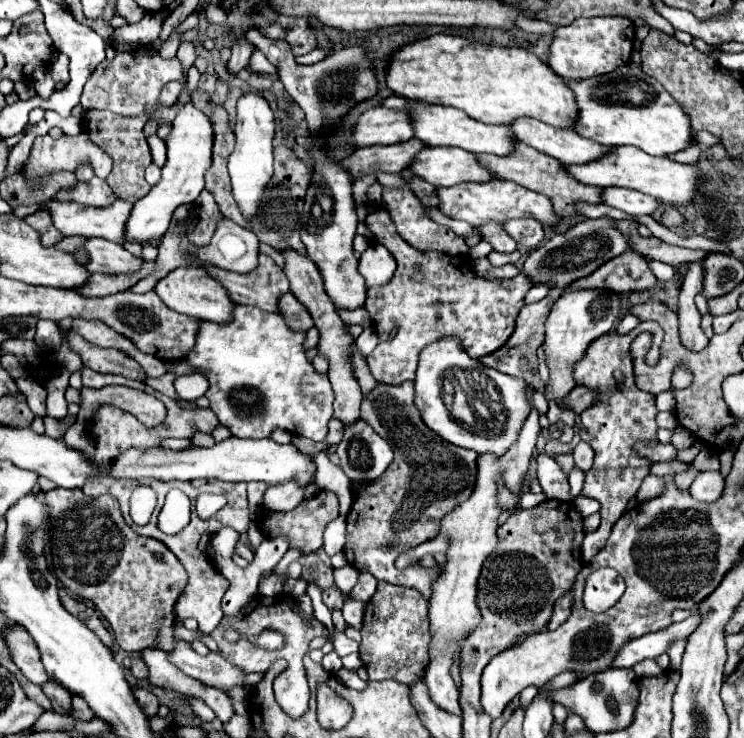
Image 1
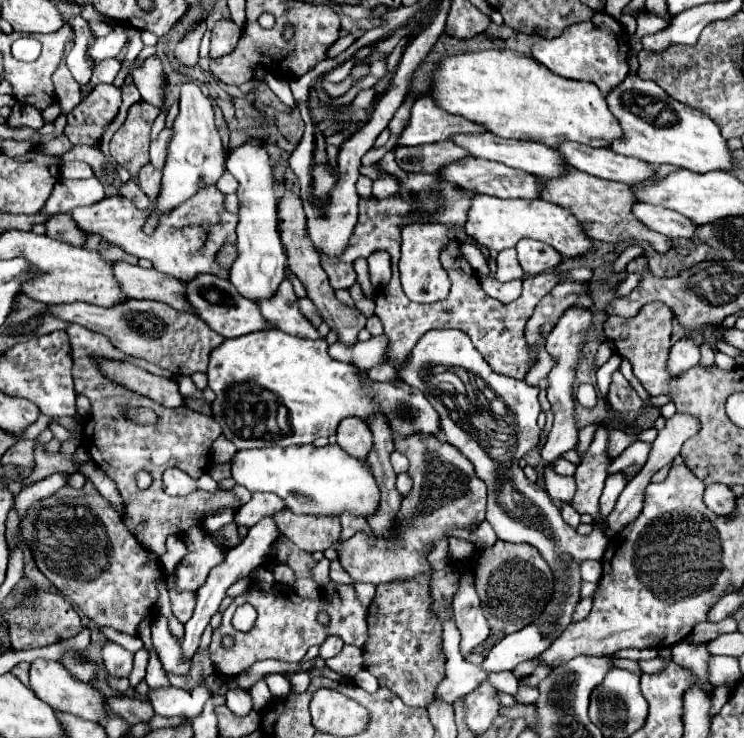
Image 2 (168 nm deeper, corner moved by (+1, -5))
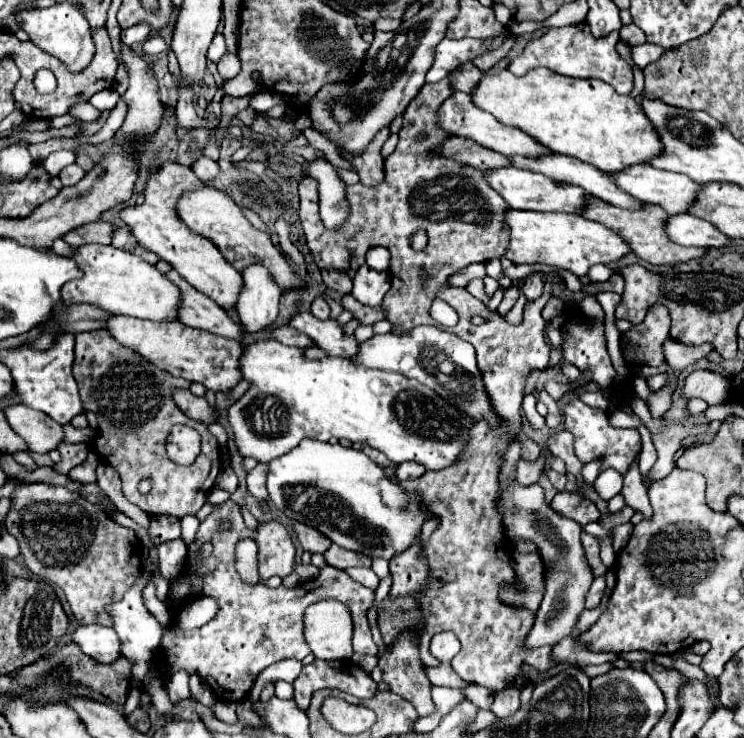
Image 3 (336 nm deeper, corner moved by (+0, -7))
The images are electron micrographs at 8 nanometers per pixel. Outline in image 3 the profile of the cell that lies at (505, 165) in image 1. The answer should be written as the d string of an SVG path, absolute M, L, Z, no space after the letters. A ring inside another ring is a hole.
M585 195L585 201L587 203L581 207L581 217L597 221L605 225L607 229L613 229L631 247L631 251L643 261L649 261L653 265L665 265L665 263L675 263L675 261L689 261L705 253L703 249L683 247L667 239L667 235L663 233L663 219L667 219L667 213L661 205L643 203L641 209L621 209L611 203L603 203L601 199L593 199L593 195Z

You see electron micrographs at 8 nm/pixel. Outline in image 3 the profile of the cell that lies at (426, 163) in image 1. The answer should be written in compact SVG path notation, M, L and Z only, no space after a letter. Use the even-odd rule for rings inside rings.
M501 167L501 169L487 169L483 173L489 187L499 191L499 195L507 201L509 207L515 209L527 209L527 211L563 211L563 213L581 213L585 191L575 185L555 183L553 179L547 179L545 175L515 169L515 167Z

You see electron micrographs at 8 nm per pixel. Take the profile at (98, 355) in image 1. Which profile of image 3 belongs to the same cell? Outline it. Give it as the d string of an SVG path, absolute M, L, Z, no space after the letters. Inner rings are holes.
M175 389L173 391L173 401L191 419L203 421L207 425L215 421L213 407L209 407L209 403L203 397L195 397L189 389Z

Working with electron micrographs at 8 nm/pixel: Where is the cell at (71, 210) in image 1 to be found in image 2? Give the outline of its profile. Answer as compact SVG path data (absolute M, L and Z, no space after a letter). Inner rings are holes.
M152 163L144 165L140 170L138 185L150 199L148 209L136 209L130 199L112 195L90 207L74 209L72 217L82 231L98 233L108 243L122 247L126 253L150 259L154 263L154 269L158 269L166 275L172 275L180 281L192 281L194 277L198 277L202 273L210 273L210 275L228 279L230 269L218 265L216 255L226 243L236 245L234 237L236 237L238 215L232 215L230 211L226 211L224 193L220 193L216 185L202 187L194 197L190 197L190 201L184 201L182 205L178 205L166 213L160 213L160 221L154 227L154 233L148 235L148 233L144 233L144 223L156 211L156 197L160 193L160 181L162 181L162 171L154 169Z

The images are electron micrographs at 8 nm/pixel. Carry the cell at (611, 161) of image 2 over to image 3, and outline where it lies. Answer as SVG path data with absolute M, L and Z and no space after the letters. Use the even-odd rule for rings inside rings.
M639 163L639 165L627 167L623 171L609 173L609 177L625 193L629 193L629 195L633 195L633 197L637 197L641 201L647 201L647 203L659 203L661 207L665 207L665 211L669 215L685 213L687 207L691 205L691 201L695 201L695 195L697 195L697 189L699 189L699 185L693 179L687 179L687 175L679 175L679 173L673 173L673 171L655 169L655 167L647 165L647 163Z

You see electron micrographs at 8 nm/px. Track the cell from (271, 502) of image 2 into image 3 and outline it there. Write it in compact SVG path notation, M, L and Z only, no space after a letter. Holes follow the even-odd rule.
M257 465L255 469L251 469L247 473L247 487L249 487L249 493L259 501L259 503L265 503L267 501L267 489L265 489L265 475L263 471L267 471L267 465Z

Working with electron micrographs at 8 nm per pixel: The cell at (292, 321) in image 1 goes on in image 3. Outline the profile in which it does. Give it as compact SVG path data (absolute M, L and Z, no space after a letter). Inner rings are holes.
M317 297L313 303L311 303L311 313L317 317L317 319L329 319L329 305L327 305L327 301L325 299L321 299L321 297Z

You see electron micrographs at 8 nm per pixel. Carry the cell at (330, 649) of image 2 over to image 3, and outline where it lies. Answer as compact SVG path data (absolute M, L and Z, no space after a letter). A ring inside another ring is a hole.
M319 601L305 611L305 639L317 659L349 659L353 623L339 601Z

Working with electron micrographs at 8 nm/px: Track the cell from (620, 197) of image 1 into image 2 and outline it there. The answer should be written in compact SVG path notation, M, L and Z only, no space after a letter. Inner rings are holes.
M636 203L634 205L634 215L650 229L672 237L672 239L692 239L696 233L696 225L686 219L684 215L664 209L664 207L656 207L650 203Z

